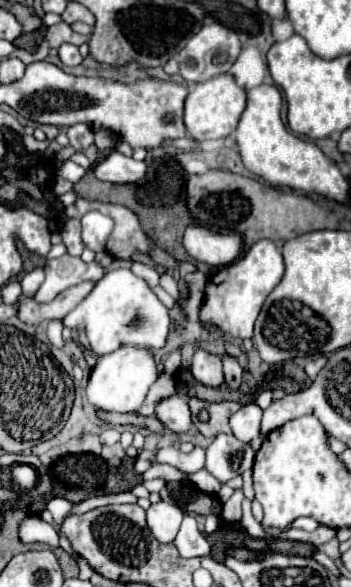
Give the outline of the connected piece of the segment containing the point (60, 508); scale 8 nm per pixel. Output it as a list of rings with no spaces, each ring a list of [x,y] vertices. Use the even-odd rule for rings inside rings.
[[[54,496],[54,498],[50,498],[48,500],[48,504],[46,504],[46,508],[52,512],[52,516],[54,516],[54,522],[62,522],[66,516],[68,516],[68,512],[70,512],[70,502],[66,500],[66,498],[62,498],[62,496]]]

